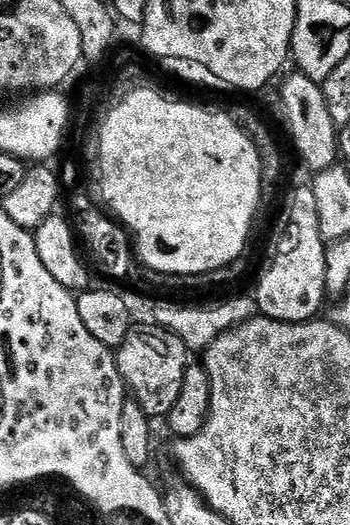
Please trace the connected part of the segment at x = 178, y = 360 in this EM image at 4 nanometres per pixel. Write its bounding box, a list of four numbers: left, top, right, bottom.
[115,323,191,419]

